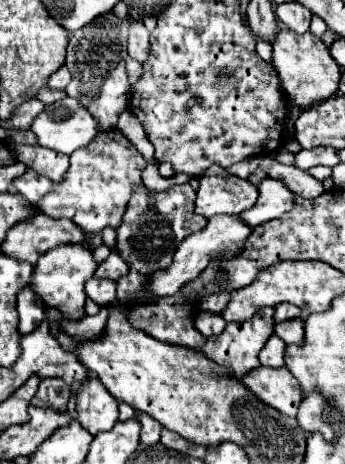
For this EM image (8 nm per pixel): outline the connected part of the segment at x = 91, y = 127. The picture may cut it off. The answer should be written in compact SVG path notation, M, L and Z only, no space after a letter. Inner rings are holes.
M65 99L61 103L47 105L35 117L31 131L37 135L37 143L41 147L71 155L75 149L93 141L97 135L97 123L93 123L93 117L89 117L75 99ZM59 105L69 113L67 117L59 117Z

